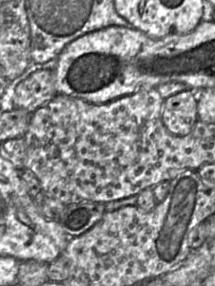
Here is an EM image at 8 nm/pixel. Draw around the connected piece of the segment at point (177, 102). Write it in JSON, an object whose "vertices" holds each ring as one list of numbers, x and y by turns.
{"vertices":[[186,88,164,100,162,121,166,129,173,135,188,134,198,119,197,93]]}

